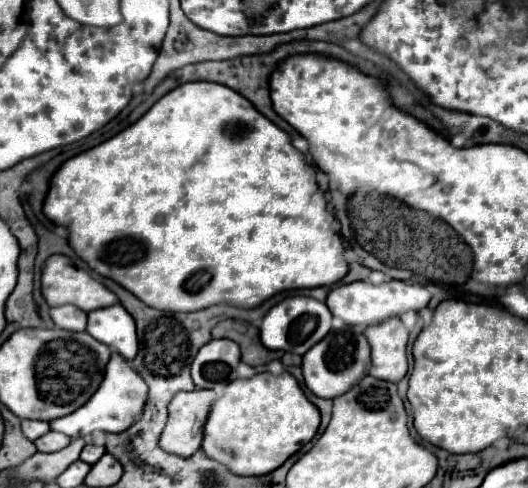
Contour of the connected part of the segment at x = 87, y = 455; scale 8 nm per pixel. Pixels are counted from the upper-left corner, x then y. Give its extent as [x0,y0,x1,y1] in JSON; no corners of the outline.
[81,443,105,463]

